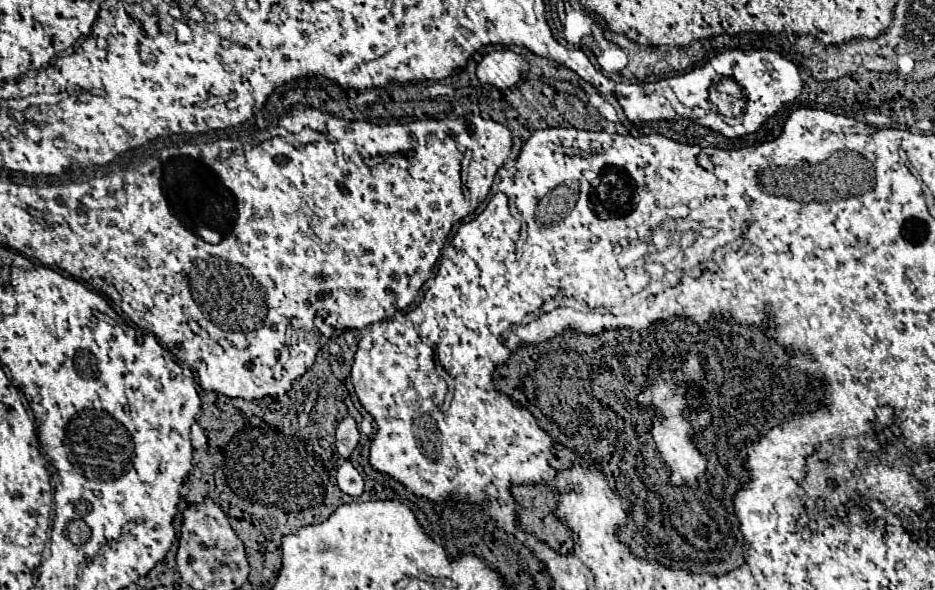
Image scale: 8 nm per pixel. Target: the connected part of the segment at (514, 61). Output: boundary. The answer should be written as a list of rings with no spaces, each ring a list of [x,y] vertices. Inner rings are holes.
[[[501,50],[481,58],[481,62],[477,64],[477,78],[503,90],[515,86],[523,70],[529,70],[529,64],[523,56],[515,54],[513,50]]]

